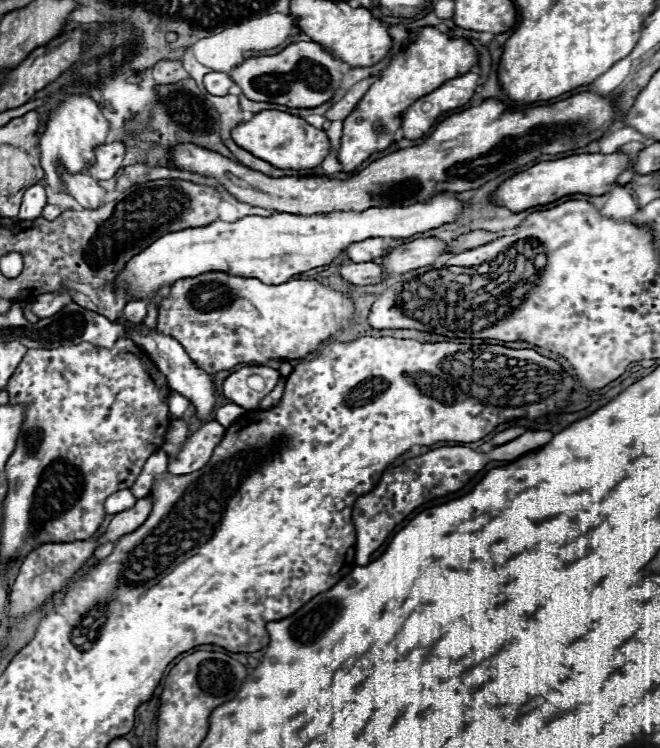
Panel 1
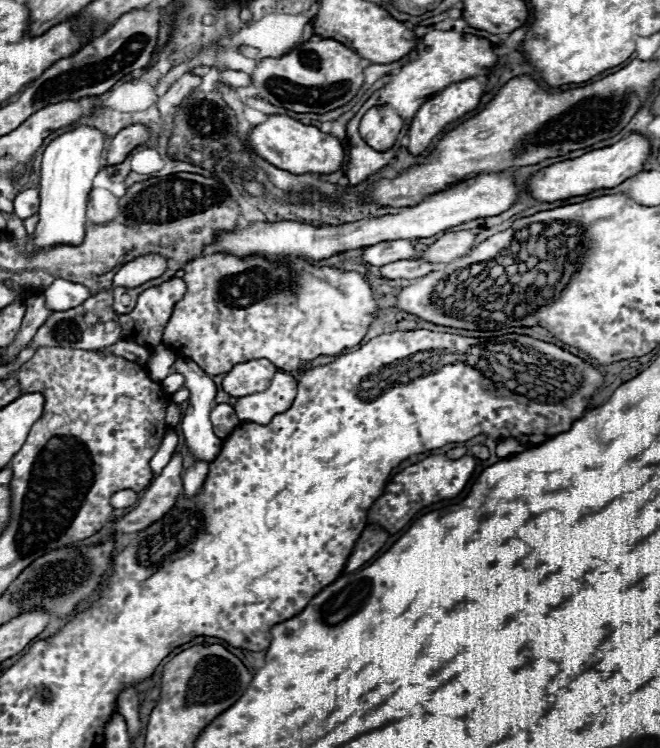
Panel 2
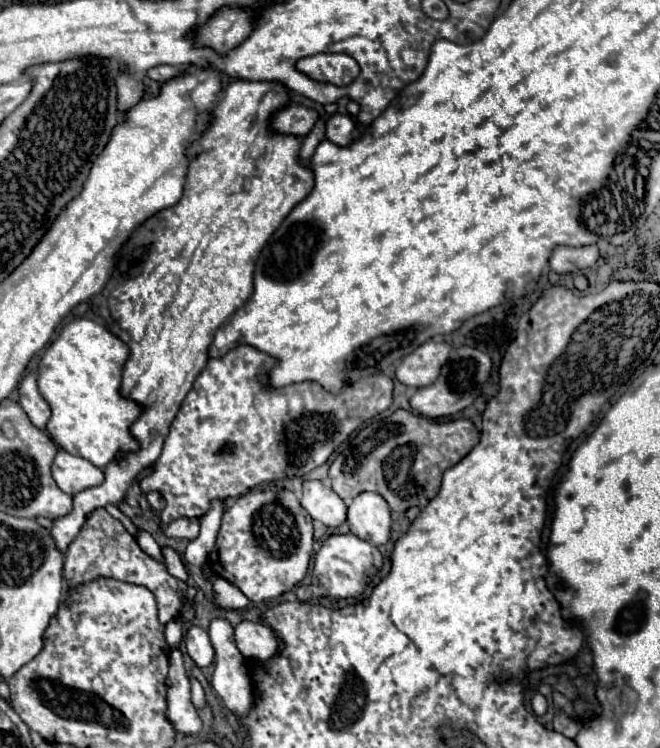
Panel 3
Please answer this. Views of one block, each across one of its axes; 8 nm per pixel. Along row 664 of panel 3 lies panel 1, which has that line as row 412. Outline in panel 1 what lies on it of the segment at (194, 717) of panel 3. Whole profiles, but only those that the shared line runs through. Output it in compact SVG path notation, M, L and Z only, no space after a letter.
M170 392L168 404L170 404L170 418L176 420L186 412L186 408L190 406L190 400L186 396L180 396L178 392Z

